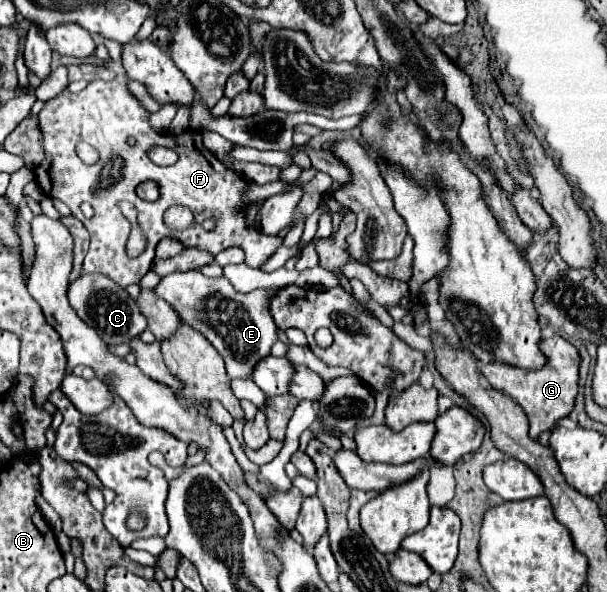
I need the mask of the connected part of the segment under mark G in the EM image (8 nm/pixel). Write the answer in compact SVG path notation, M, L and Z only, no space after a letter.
M559 335L553 339L543 339L541 349L551 361L539 371L525 371L517 367L507 367L503 363L489 363L481 367L481 373L493 389L501 391L503 395L509 395L515 403L521 405L529 419L529 435L533 439L539 439L541 433L551 431L559 419L567 417L573 411L575 397L579 393L579 351Z

